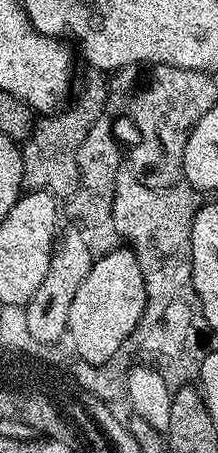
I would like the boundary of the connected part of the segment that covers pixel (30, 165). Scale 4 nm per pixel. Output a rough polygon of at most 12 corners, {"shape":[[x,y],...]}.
{"shape":[[92,73],[69,111],[37,118],[23,140],[25,188],[67,197],[76,154],[105,114]]}

